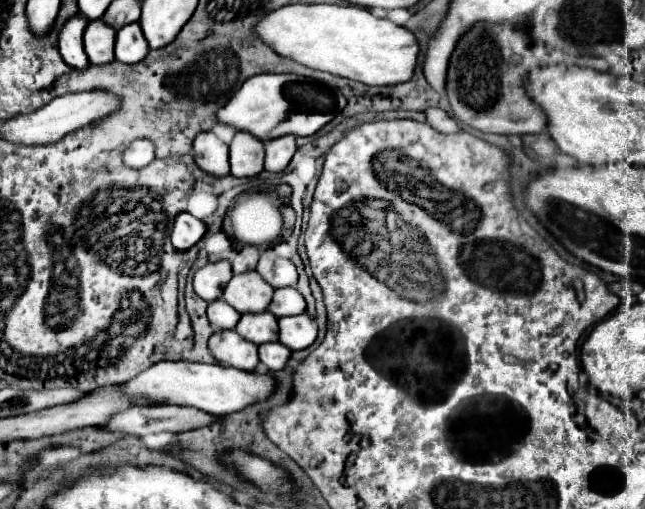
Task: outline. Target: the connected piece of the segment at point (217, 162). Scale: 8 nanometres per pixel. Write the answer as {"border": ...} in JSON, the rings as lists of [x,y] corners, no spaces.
{"border":[[[211,131],[199,133],[195,137],[193,159],[203,171],[215,177],[223,177],[229,173],[229,147]]]}

